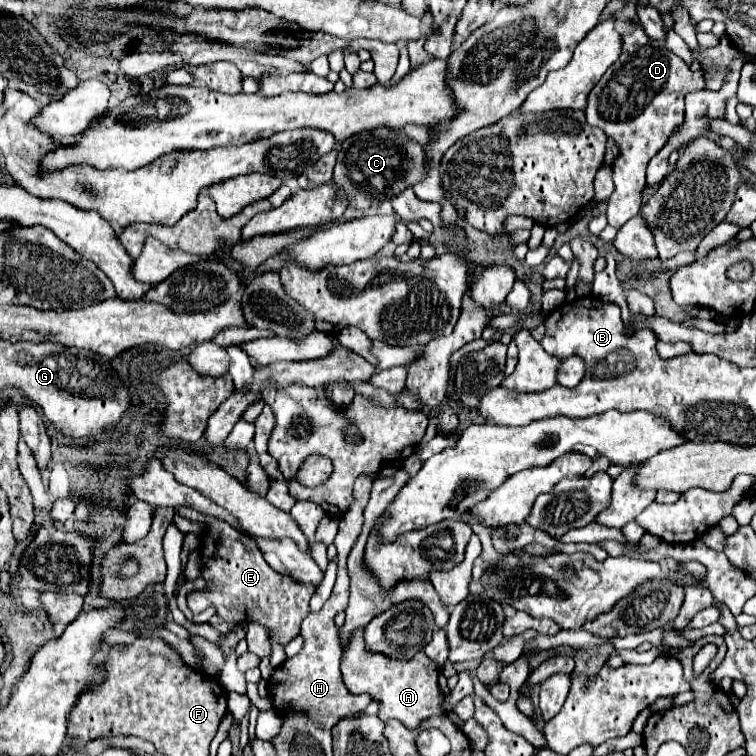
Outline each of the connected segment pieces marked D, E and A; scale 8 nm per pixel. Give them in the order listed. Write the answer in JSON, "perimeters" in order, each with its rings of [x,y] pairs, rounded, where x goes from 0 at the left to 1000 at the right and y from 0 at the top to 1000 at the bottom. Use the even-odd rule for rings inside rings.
{"perimeters":[[[[848,34],[824,48],[824,69],[819,79],[787,111],[774,143],[776,161],[792,167],[819,193],[819,209],[808,220],[813,251],[803,267],[806,299],[819,304],[829,291],[845,283],[853,222],[903,164],[906,124],[925,116],[933,116],[930,93],[917,95],[874,56],[858,50]]],[[[234,672],[234,677],[253,688],[253,690],[263,690],[271,696],[271,712],[269,712],[269,725],[266,725],[266,762],[274,765],[274,767],[282,767],[282,775],[276,780],[269,780],[269,783],[253,783],[250,786],[250,804],[255,807],[255,812],[263,812],[269,810],[274,802],[284,802],[287,804],[287,812],[292,820],[298,823],[308,823],[308,825],[319,825],[321,820],[324,823],[337,823],[337,825],[345,825],[356,841],[366,839],[366,847],[369,852],[382,852],[393,839],[396,839],[396,828],[398,828],[398,820],[411,810],[409,807],[409,794],[411,794],[411,786],[417,783],[417,775],[406,775],[401,770],[390,770],[385,762],[377,762],[377,759],[369,759],[364,757],[348,738],[348,733],[343,730],[343,725],[337,722],[337,714],[324,709],[321,704],[306,698],[300,690],[290,690],[287,685],[279,685],[279,683],[269,683],[253,672]],[[276,712],[282,712],[282,730],[276,728]]],[[[472,833],[464,852],[454,862],[451,889],[454,889],[454,902],[459,913],[464,913],[464,918],[488,918],[491,926],[501,931],[499,947],[504,952],[528,950],[541,966],[549,966],[557,952],[586,944],[581,939],[581,921],[586,929],[586,918],[581,918],[578,907],[581,881],[570,876],[560,862],[549,865],[541,876],[517,873],[507,865],[485,865],[480,852],[480,833]]]]}

